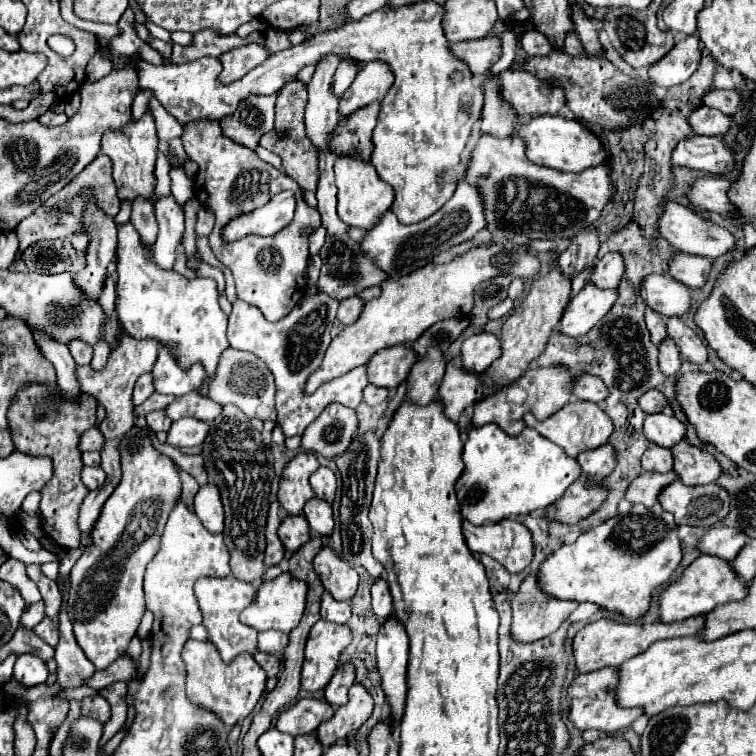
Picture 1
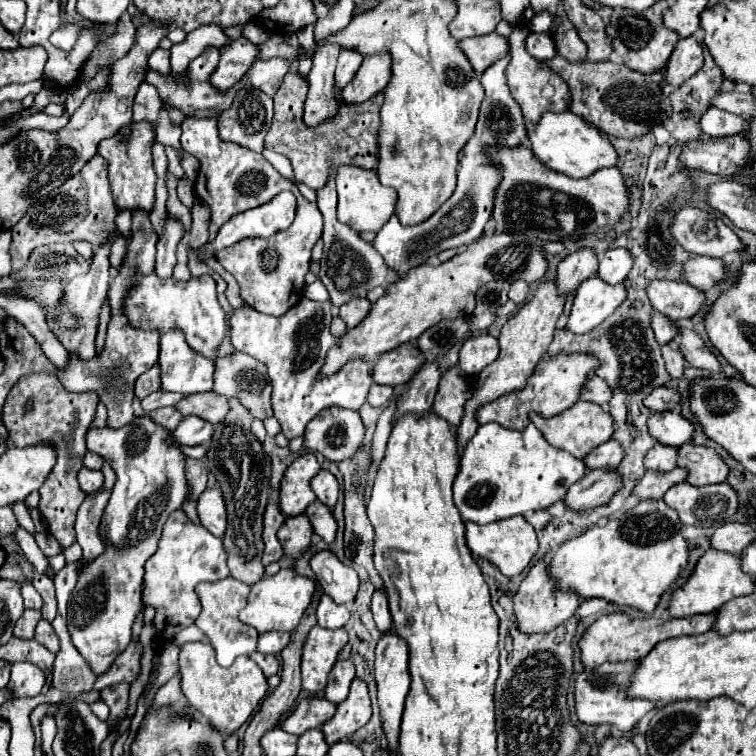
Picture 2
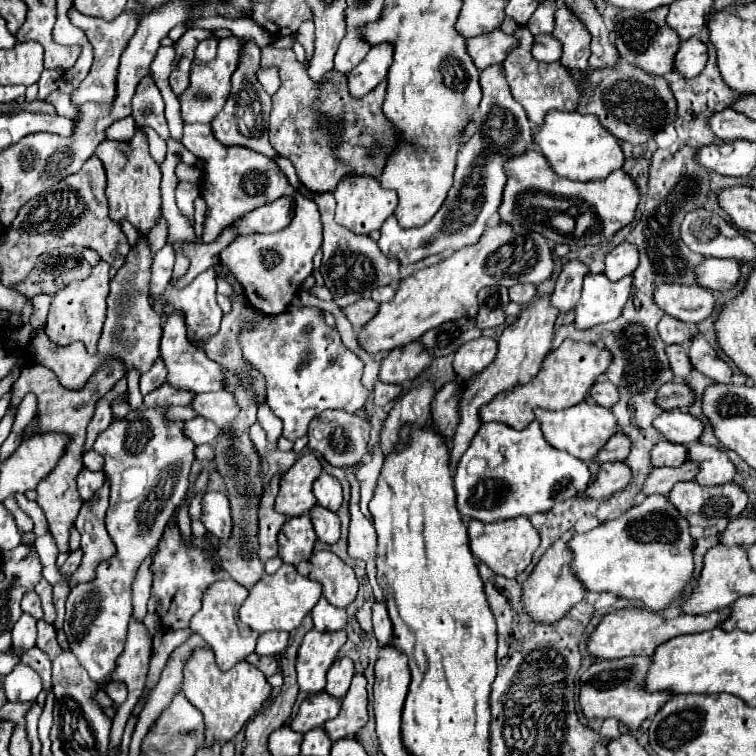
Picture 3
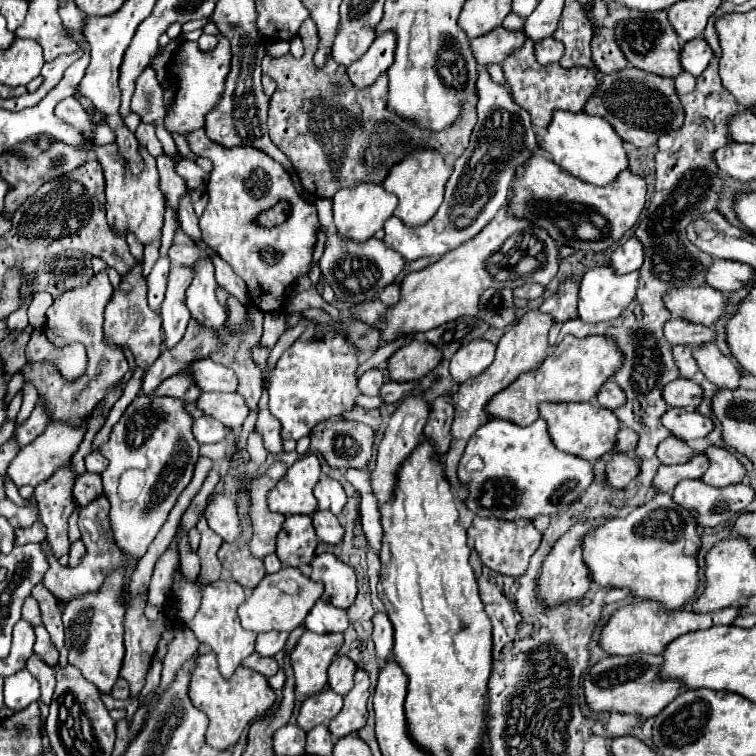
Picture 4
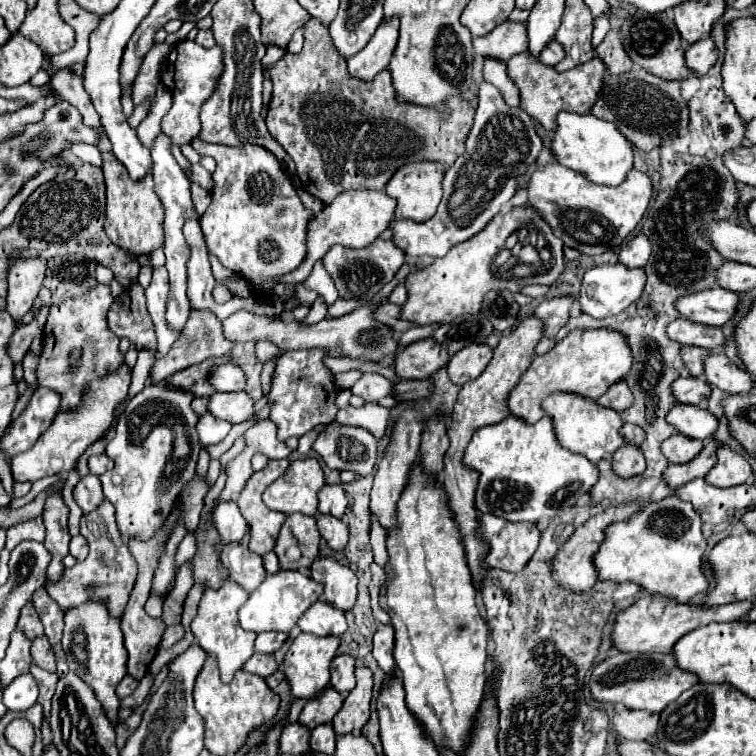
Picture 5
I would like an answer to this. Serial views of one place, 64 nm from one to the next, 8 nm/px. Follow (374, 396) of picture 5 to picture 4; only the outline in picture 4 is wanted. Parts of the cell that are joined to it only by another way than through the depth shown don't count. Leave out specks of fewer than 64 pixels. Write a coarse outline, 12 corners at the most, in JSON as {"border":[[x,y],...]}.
{"border":[[364,372],[358,380],[366,396],[378,396],[384,372]]}

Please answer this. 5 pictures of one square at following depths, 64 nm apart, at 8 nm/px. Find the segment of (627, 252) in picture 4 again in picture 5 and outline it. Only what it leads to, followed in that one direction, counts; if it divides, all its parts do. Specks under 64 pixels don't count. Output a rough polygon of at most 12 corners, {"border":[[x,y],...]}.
{"border":[[642,234],[618,252],[626,268],[642,268],[650,258],[650,240]]}

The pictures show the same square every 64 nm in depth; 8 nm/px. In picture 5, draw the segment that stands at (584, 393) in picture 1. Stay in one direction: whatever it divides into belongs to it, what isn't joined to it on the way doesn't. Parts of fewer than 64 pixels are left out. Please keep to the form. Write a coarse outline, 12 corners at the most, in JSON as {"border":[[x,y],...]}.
{"border":[[614,382],[606,394],[596,400],[600,406],[616,412],[632,404],[626,382]]}

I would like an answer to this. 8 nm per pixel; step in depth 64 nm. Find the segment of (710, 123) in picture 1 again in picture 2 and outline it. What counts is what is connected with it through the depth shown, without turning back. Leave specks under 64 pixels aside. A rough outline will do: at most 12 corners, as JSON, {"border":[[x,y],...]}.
{"border":[[710,108],[700,118],[706,136],[734,136],[748,128],[744,118]]}

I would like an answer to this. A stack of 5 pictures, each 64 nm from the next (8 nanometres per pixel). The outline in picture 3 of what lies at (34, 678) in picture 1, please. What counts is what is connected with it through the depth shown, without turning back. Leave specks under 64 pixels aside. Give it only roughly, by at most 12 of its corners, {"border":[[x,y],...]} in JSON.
{"border":[[18,664],[4,676],[10,702],[36,700],[42,680]]}

